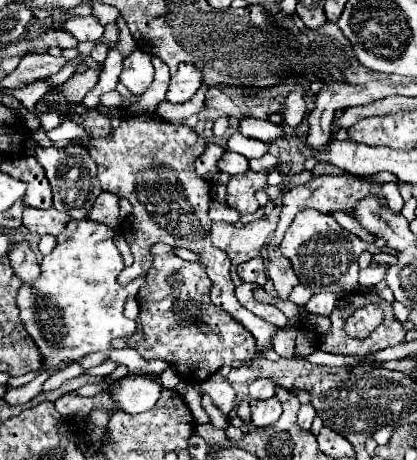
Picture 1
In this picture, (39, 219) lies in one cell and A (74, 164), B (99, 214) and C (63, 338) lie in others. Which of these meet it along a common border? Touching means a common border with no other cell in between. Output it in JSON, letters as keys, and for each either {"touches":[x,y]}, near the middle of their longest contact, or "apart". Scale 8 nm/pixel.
{"A":{"touches":[62,212]},"B":"apart","C":{"touches":[63,228]}}

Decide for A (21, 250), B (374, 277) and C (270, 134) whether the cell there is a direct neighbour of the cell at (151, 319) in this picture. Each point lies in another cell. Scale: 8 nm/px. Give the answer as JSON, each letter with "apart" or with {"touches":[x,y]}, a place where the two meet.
{"A":"apart","B":"apart","C":"apart"}

